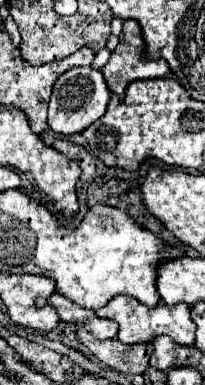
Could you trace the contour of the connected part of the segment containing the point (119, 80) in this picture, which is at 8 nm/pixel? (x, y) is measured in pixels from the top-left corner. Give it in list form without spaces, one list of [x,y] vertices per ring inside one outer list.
[[[124,20],[124,30],[120,34],[120,44],[112,52],[108,64],[102,68],[108,88],[120,98],[126,86],[134,80],[164,78],[170,74],[170,66],[164,58],[146,58],[146,42],[142,38],[142,28],[136,20]]]

